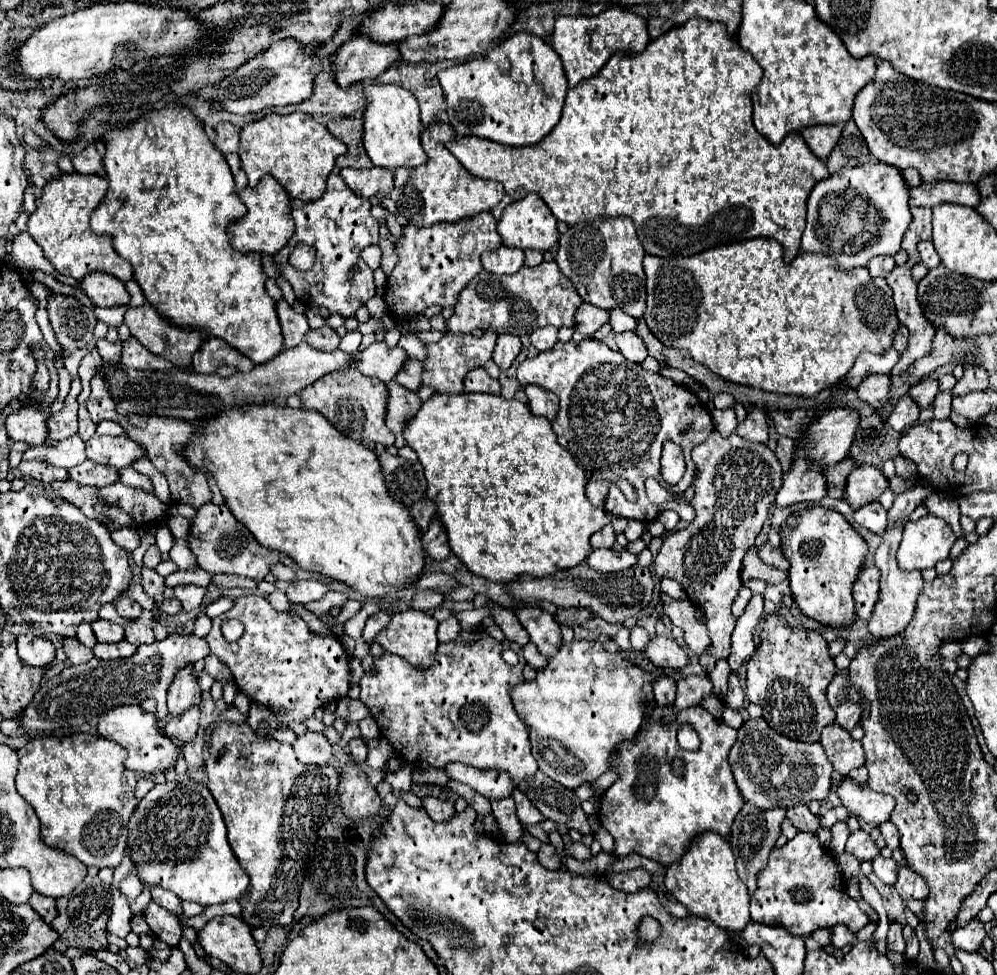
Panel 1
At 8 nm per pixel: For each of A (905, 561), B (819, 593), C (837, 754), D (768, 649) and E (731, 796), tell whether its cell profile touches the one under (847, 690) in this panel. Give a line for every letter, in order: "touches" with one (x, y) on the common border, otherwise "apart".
A: apart
B: apart
C: touches (842, 727)
D: touches (827, 698)
E: apart

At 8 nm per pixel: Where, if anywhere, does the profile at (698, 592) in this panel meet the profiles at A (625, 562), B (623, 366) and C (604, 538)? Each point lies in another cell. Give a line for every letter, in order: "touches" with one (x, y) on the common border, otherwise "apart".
A: apart
B: touches (703, 440)
C: apart

